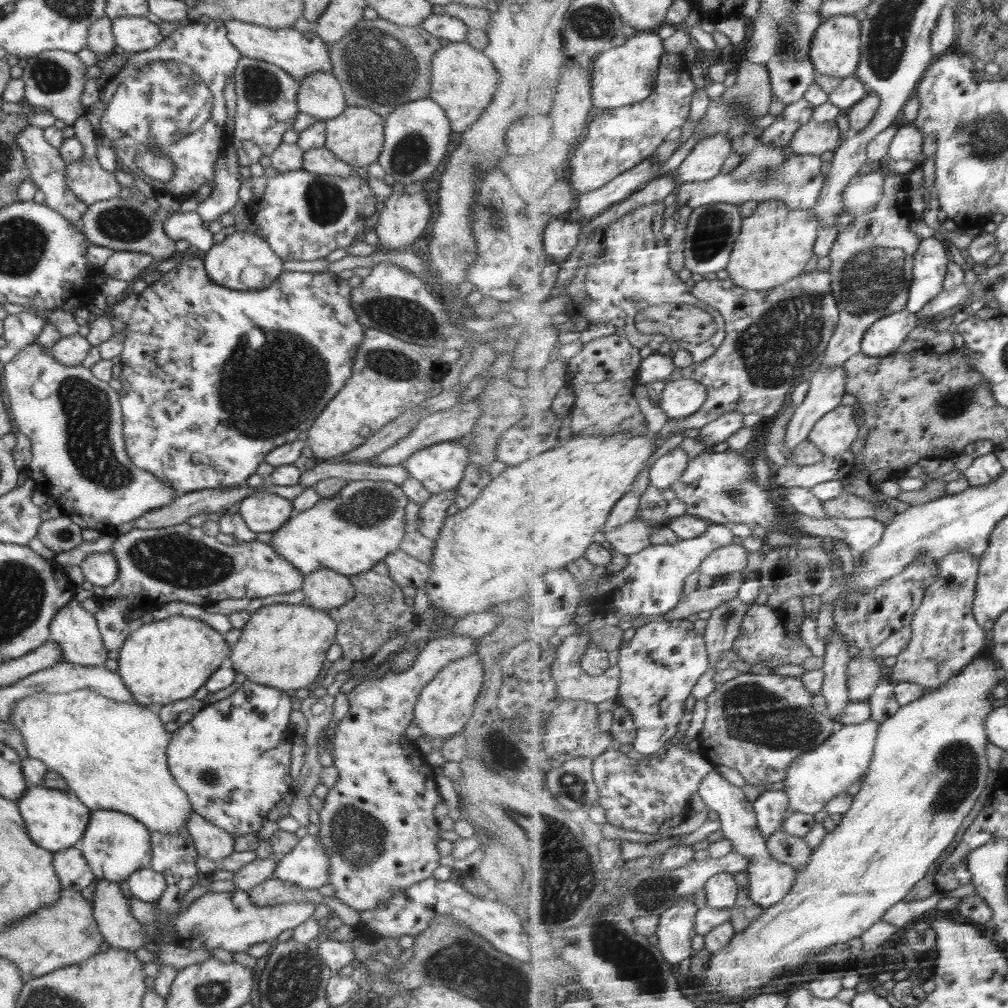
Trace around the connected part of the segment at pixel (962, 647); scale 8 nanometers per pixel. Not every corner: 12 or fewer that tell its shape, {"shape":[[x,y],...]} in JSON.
{"shape":[[981,559],[939,561],[894,683],[940,689],[984,653]]}

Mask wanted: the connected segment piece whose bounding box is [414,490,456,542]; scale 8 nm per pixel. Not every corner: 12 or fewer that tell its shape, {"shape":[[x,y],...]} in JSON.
{"shape":[[455,490],[430,495],[414,529],[438,541]]}

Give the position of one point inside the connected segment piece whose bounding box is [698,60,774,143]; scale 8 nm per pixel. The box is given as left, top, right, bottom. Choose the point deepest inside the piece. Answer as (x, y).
(750, 98)

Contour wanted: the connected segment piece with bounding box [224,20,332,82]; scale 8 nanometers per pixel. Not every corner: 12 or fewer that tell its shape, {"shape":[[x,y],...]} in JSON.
{"shape":[[224,21],[240,55],[274,64],[301,82],[332,72],[313,29]]}

